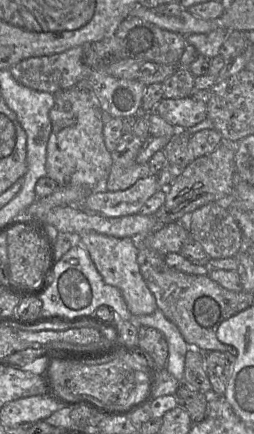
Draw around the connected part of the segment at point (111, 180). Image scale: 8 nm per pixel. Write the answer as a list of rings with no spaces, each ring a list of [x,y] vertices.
[[[134,133],[123,134],[117,147],[111,153],[111,170],[105,190],[123,191],[133,186],[138,180],[151,175],[149,164],[136,162],[143,140]]]

